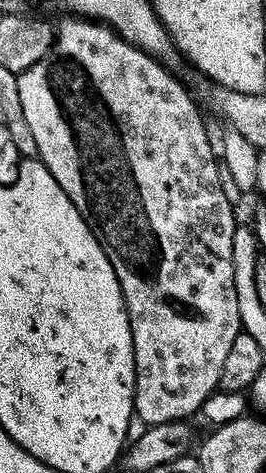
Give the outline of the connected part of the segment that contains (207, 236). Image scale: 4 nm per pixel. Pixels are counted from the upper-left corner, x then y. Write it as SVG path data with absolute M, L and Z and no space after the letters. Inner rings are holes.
M84 17L65 18L69 19L63 20L61 24L59 22L56 24L56 38L53 40L53 50L47 52L39 61L35 61L29 69L21 72L21 74L17 76L19 101L23 104L23 117L27 121L27 129L31 129L31 137L35 137L35 149L37 150L36 158L51 173L51 177L55 177L55 181L63 189L63 193L67 193L67 197L71 197L75 209L79 209L79 213L85 218L85 223L93 230L93 236L99 241L103 253L107 253L107 261L111 261L111 269L115 269L115 277L119 277L119 285L121 286L121 292L125 298L125 308L129 314L131 337L133 338L133 360L135 361L135 385L133 386L134 412L147 425L166 423L167 421L175 421L176 419L188 420L190 417L193 417L189 415L195 414L196 411L208 401L209 394L211 394L213 390L215 392L218 390L221 382L221 374L223 373L223 360L227 357L227 353L230 351L232 343L235 342L235 337L242 334L241 322L239 321L239 301L235 297L235 269L233 268L233 262L231 261L231 241L233 240L233 234L239 223L238 220L233 220L233 207L229 204L229 199L225 196L224 189L221 188L221 179L223 183L223 171L219 166L219 159L215 154L215 147L213 151L213 143L209 140L209 131L205 128L204 117L201 116L202 108L199 106L198 100L191 94L190 88L188 91L188 89L185 88L171 72L169 72L170 68L162 63L161 60L154 59L153 56L148 55L143 49L139 49L133 43L127 42L127 40L117 34L112 27L106 27L103 23Z

